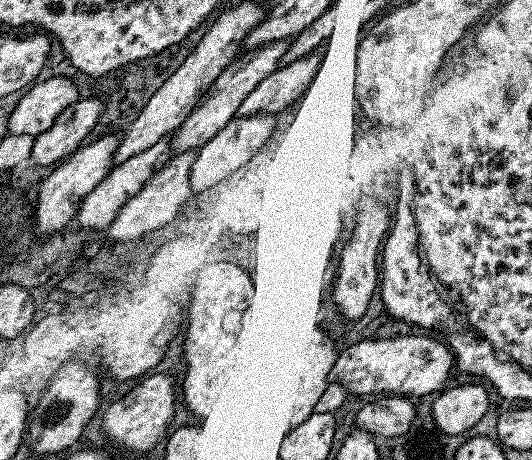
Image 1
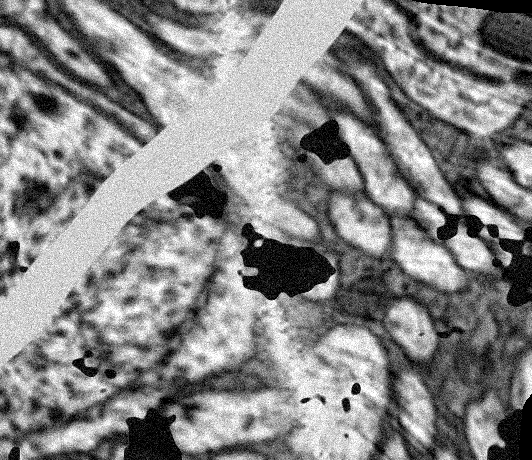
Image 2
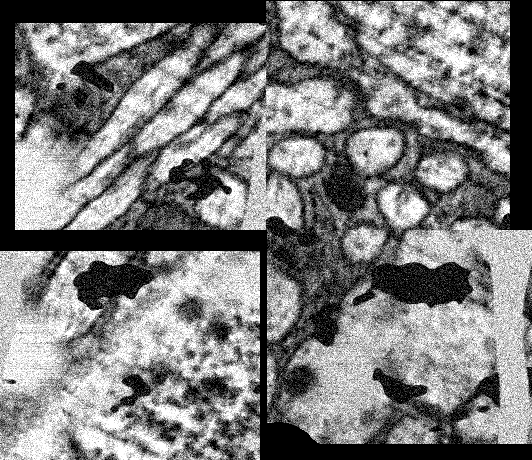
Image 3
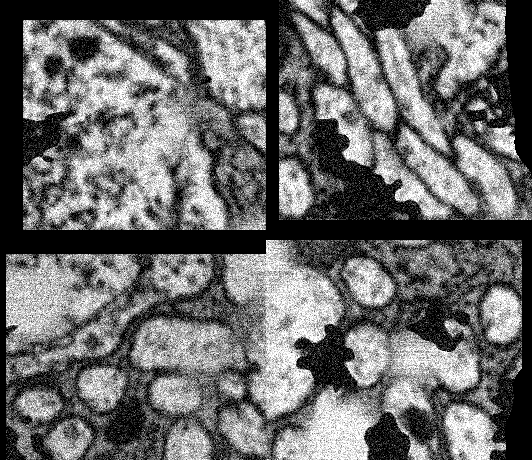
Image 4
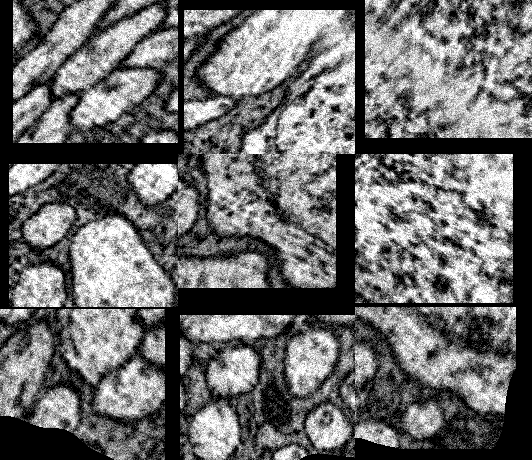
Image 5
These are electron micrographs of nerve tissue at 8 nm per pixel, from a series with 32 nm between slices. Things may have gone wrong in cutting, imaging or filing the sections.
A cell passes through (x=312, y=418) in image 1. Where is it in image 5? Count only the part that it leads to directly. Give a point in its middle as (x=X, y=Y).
(x=138, y=389)

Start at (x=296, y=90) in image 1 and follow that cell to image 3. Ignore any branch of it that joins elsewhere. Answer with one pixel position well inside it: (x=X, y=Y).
(x=240, y=95)

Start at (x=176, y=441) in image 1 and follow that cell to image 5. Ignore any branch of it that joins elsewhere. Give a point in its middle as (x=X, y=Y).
(x=55, y=416)

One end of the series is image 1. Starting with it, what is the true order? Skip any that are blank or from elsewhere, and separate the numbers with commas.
1, 2, 3, 4, 5

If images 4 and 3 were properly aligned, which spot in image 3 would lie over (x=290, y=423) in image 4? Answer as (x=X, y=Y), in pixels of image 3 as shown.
(x=418, y=416)

